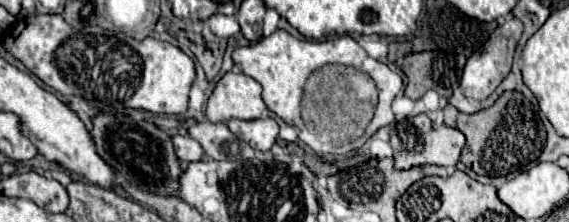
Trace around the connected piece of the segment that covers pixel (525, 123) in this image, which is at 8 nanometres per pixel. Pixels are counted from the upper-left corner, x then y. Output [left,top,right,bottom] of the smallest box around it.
[444,91,546,177]

